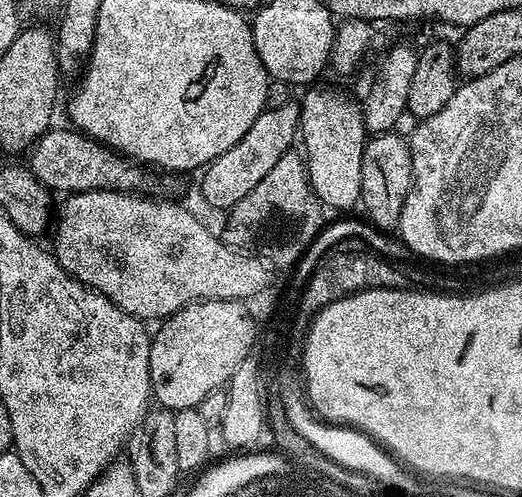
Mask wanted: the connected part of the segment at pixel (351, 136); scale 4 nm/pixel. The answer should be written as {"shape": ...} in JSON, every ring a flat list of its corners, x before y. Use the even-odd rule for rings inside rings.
{"shape":[[320,86,307,89,304,98,300,100,300,136,302,144,304,140,303,151,308,165,308,179,323,207,330,210,350,210,360,204,362,154,368,138,364,128,363,111,346,95,330,88,316,87]]}

